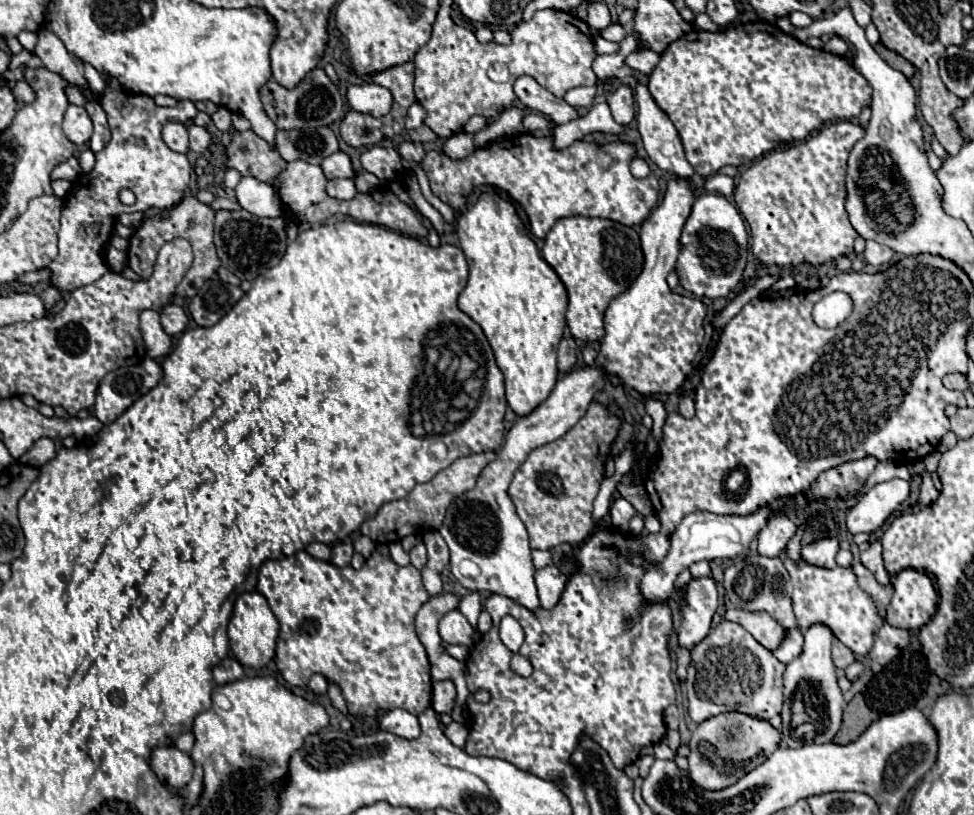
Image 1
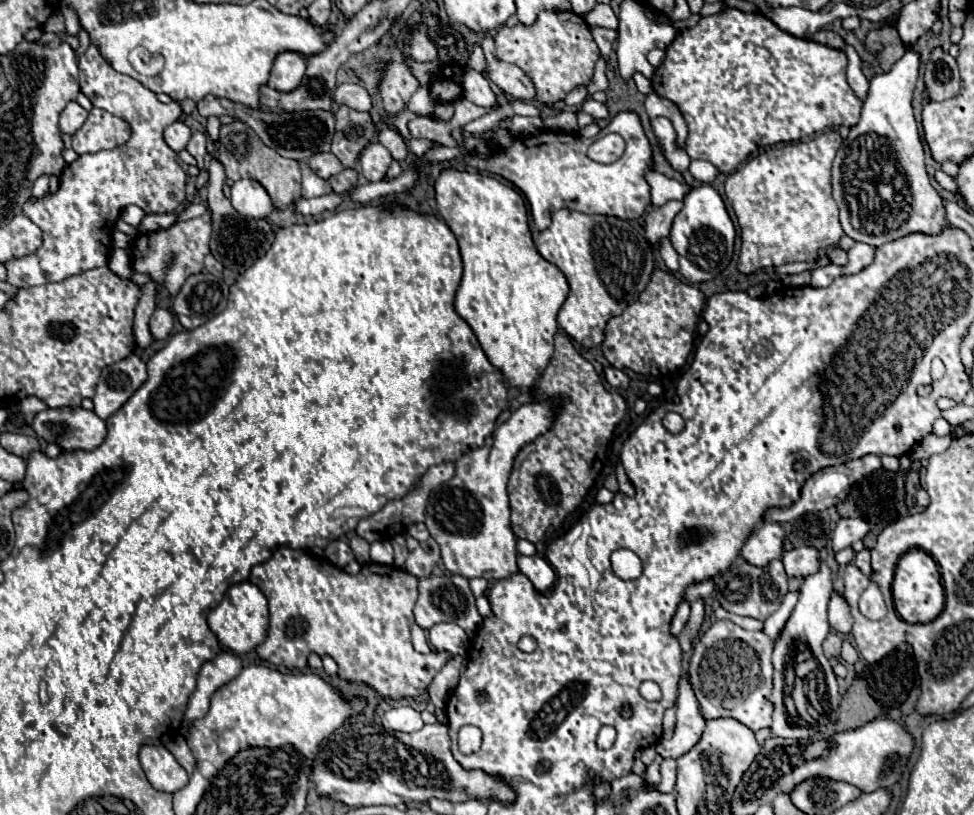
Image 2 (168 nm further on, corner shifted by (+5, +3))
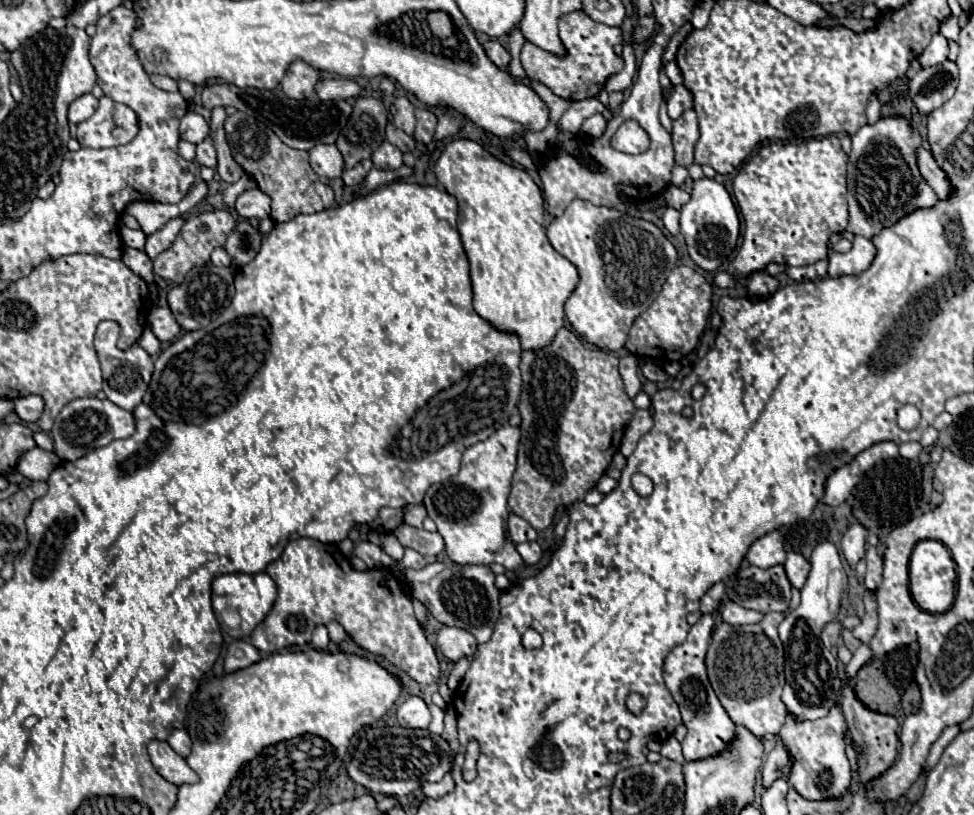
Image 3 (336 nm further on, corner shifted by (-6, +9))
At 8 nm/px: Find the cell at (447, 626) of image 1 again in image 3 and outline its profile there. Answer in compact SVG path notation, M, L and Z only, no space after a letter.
M442 626L442 630L438 632L438 638L436 638L436 644L442 650L442 654L452 662L476 652L476 638L472 636L472 632L468 632L464 628Z

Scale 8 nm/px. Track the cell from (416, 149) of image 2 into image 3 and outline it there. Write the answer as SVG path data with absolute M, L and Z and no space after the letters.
M396 98L394 100L394 108L396 108L396 116L394 116L394 124L404 130L406 134L414 134L414 126L416 126L416 118L414 118L414 106L408 98Z

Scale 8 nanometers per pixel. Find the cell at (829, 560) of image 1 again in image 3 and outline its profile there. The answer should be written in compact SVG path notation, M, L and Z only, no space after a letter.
M790 552L786 562L784 562L784 568L786 568L790 584L796 588L802 588L806 578L808 578L808 572L810 572L810 562L802 554Z

